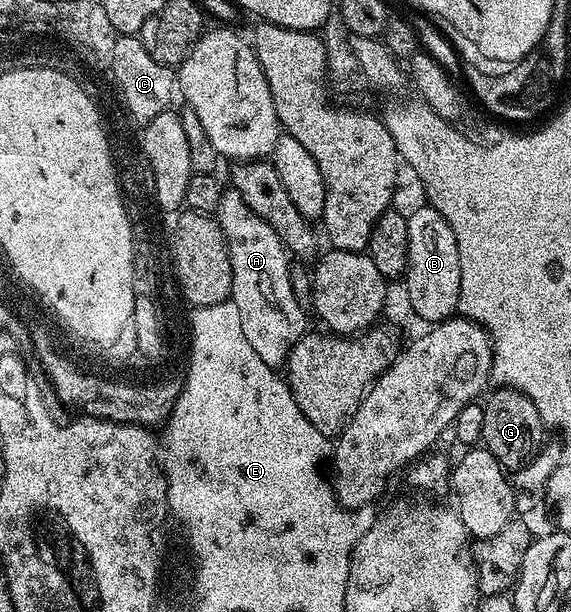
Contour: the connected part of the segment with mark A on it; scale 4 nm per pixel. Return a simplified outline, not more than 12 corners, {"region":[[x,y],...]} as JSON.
{"region":[[236,190],[214,217],[230,301],[262,364],[283,367],[309,329],[290,255]]}

